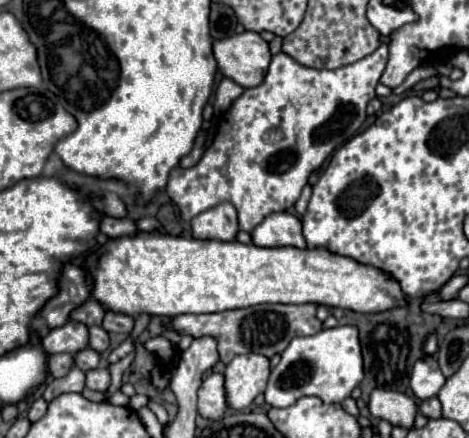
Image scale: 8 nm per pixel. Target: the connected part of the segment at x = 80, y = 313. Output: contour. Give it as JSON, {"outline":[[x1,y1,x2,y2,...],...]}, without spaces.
{"outline":[[90,298,88,302,84,302,80,308,76,308,72,312,72,318,78,320,78,322,82,322,82,324,86,324,86,326,94,326,94,324,100,326,104,314,106,314,106,308,98,300]]}

